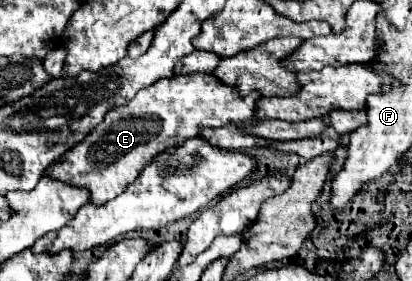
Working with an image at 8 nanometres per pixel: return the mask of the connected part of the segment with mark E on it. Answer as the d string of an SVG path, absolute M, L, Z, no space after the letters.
M176 74L172 78L158 80L152 86L140 90L126 106L118 106L110 110L110 114L106 114L104 120L82 142L78 142L76 146L72 146L72 150L64 154L64 162L52 164L46 170L46 174L64 182L72 182L74 186L86 186L90 190L90 202L104 204L114 196L118 196L126 188L126 184L130 184L138 176L138 170L146 162L150 162L154 154L162 152L166 146L182 144L186 138L198 136L200 128L206 126L220 128L220 126L228 126L230 122L256 120L258 98L262 98L258 90L250 92L248 96L242 96L236 86L228 86L220 82L214 74Z

